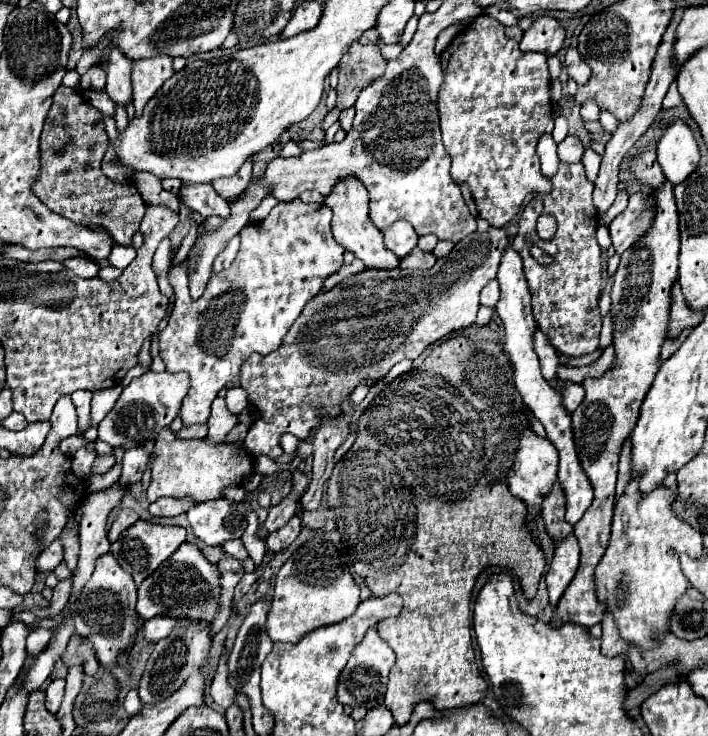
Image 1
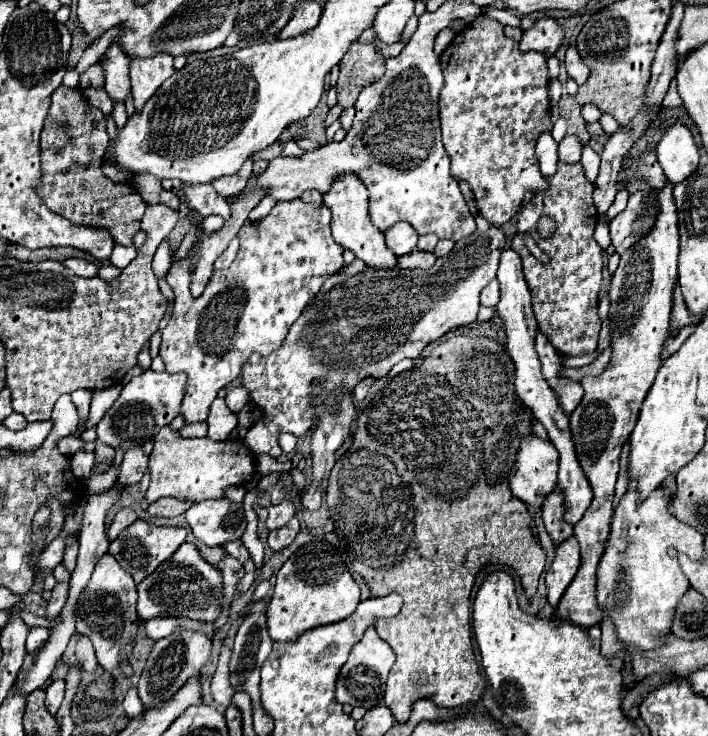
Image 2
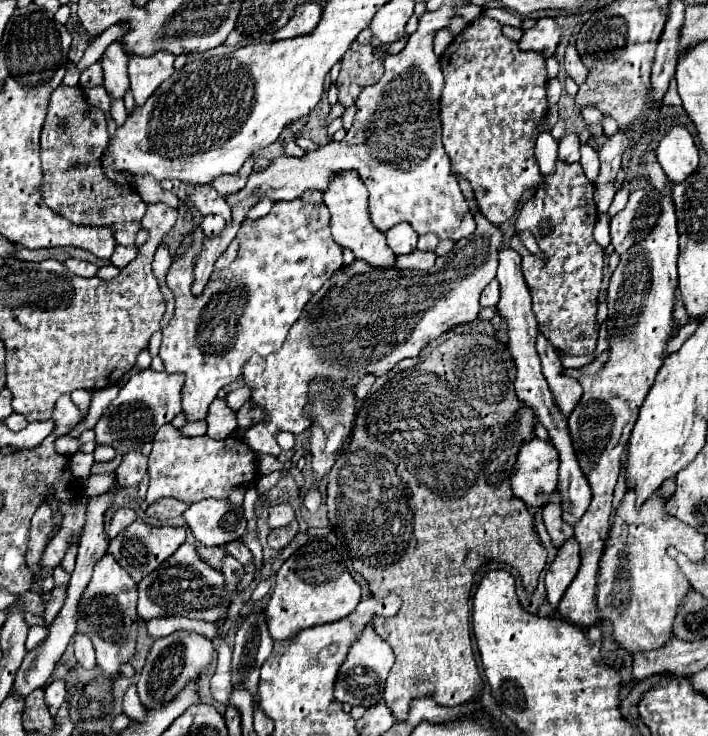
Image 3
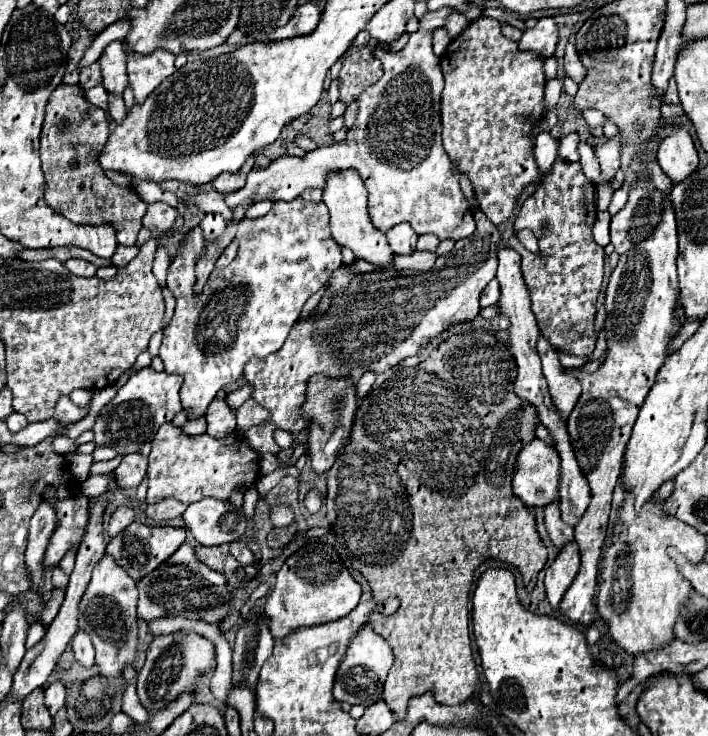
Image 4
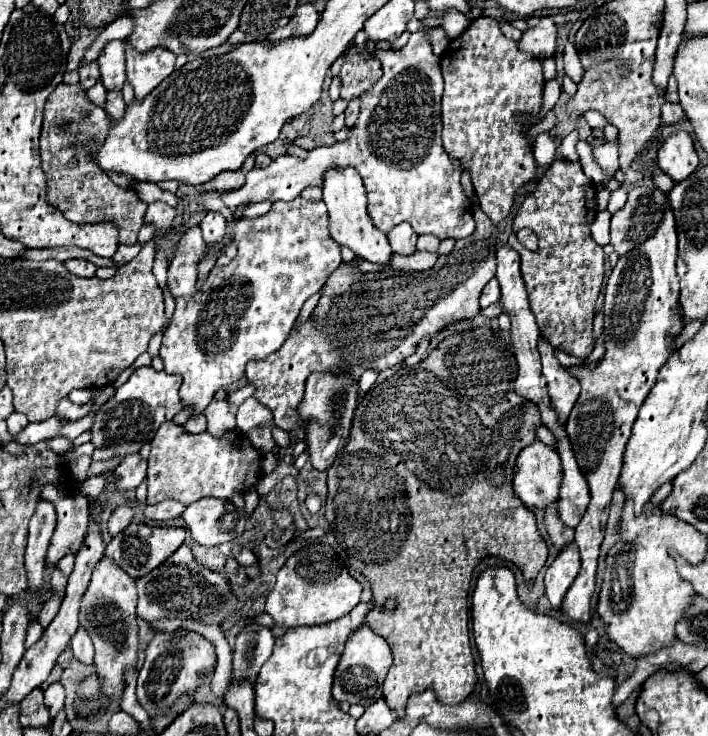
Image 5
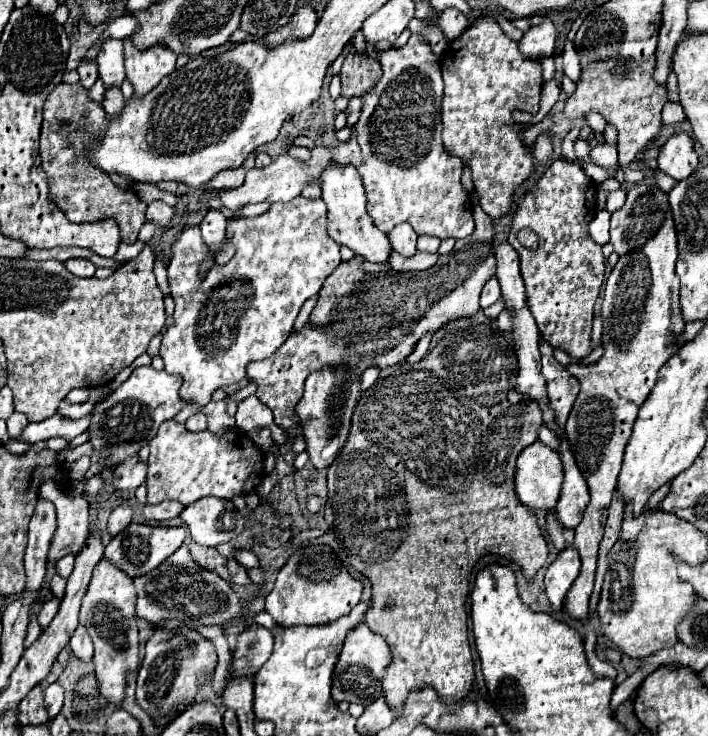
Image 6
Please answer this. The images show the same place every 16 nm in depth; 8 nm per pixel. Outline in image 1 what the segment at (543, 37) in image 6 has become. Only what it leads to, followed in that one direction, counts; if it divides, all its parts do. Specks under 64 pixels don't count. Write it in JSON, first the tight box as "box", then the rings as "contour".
{"box":[520,16,564,56],"contour":[[[542,16],[526,32],[520,42],[520,48],[526,52],[542,52],[554,56],[564,44],[564,28],[558,20]]]}

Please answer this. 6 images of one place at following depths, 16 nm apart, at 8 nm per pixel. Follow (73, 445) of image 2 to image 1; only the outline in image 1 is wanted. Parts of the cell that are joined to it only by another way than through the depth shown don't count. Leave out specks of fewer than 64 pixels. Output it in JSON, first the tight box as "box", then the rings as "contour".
{"box":[59,435,87,455],"contour":[[[73,435],[62,440],[59,444],[59,449],[64,454],[73,455],[78,449],[86,444],[87,441],[82,437],[82,435]]]}

